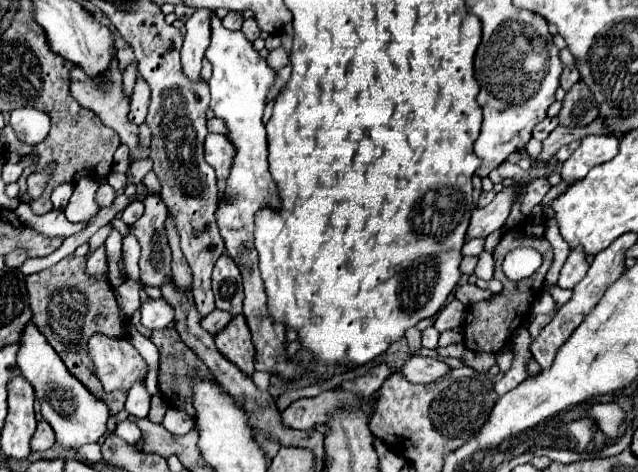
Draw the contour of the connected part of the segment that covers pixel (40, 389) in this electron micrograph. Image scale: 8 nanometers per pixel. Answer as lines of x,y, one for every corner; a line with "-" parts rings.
28,326
24,330
24,338
20,340
18,350
18,366
22,370
22,376
34,386
36,398
42,400
42,416
50,422
52,430
56,432
56,442
68,450
76,452
86,442
98,442
100,436
106,434
106,424
110,420
110,408
96,398
90,390
84,388
84,384
68,374
68,368
56,354
56,350
48,344
48,340
36,330
36,326

